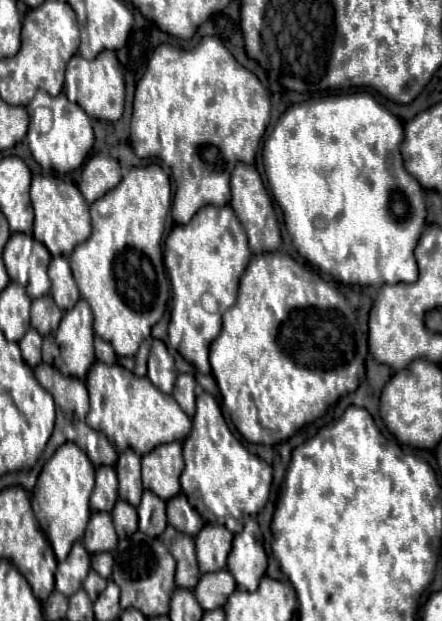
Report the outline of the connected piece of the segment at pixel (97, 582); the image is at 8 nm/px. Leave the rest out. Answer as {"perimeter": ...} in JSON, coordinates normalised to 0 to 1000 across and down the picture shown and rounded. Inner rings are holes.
{"perimeter":[[[208,916],[208,919],[199,923],[195,936],[190,936],[190,952],[199,955],[199,961],[204,961],[208,968],[217,968],[217,961],[231,955],[231,948],[240,948],[240,932],[226,929],[226,926]]]}

